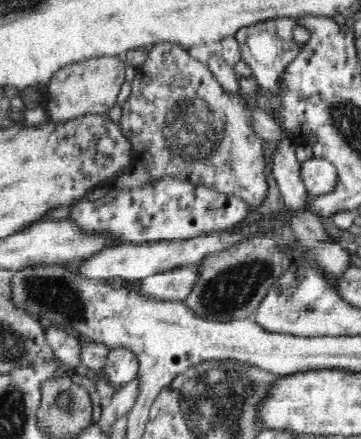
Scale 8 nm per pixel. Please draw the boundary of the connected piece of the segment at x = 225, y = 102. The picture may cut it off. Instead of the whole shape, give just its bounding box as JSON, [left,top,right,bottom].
[121,42,268,211]

